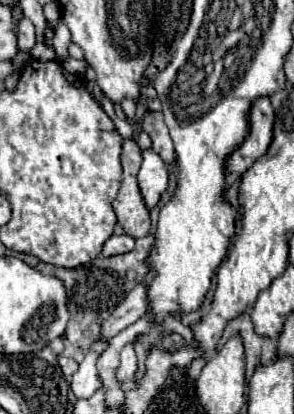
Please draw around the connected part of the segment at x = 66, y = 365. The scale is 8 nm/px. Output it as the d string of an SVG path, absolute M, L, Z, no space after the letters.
M59 356L58 364L62 370L64 378L70 382L72 374L74 374L74 372L76 372L76 368L79 367L78 362L76 362L76 360L72 360L72 358L66 358L66 356Z

